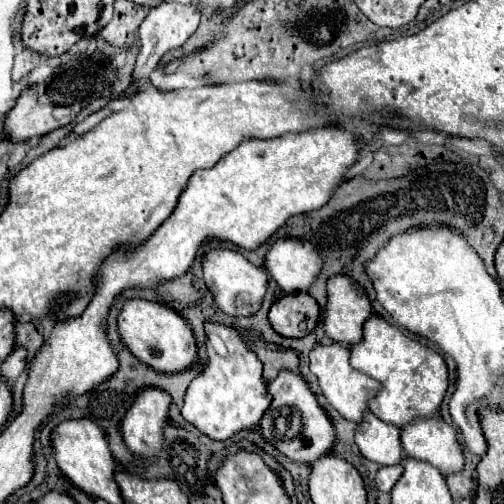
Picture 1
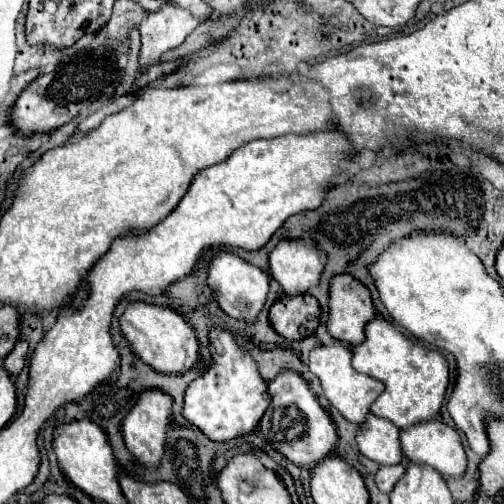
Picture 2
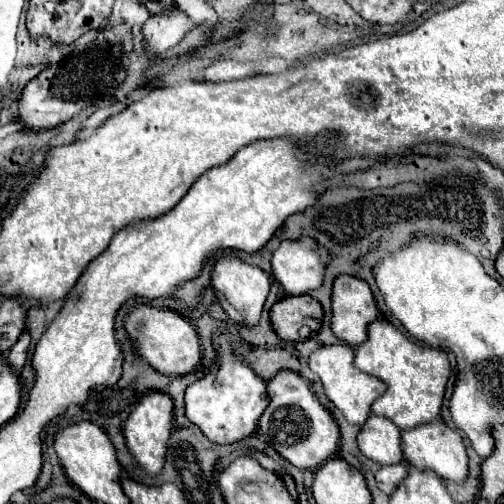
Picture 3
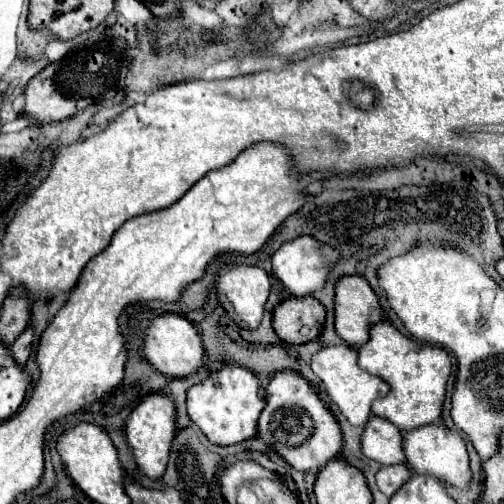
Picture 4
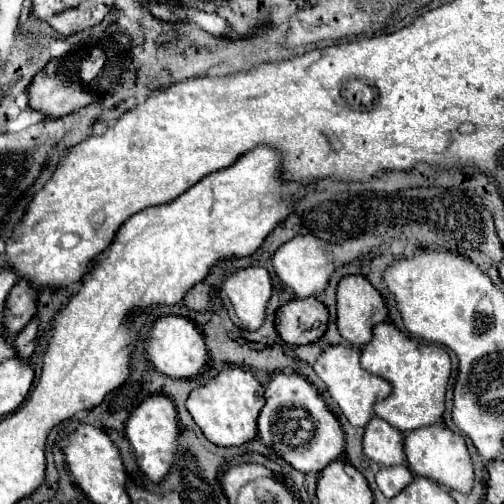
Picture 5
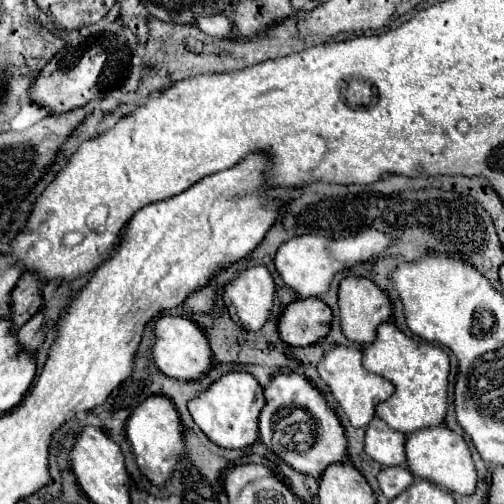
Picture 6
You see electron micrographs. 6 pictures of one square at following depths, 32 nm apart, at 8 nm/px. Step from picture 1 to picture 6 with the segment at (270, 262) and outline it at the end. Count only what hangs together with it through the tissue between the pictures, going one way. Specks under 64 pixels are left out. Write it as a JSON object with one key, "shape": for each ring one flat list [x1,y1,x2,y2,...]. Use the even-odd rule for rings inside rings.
{"shape":[[364,230,344,240,328,240,322,236,296,236,278,248,274,266,286,286,290,286,300,298,310,298,310,296,324,294,336,272,350,268,358,262,372,260,374,256,378,258,390,244,392,244,392,238,376,230]]}

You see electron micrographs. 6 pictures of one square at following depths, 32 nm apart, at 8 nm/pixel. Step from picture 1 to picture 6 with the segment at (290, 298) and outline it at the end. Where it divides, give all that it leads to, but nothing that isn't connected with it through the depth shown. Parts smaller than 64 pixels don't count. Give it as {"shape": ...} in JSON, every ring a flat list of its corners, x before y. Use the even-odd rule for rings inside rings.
{"shape":[[298,298,290,302,278,320,280,338,290,346,312,346,330,330,332,312,318,298]]}

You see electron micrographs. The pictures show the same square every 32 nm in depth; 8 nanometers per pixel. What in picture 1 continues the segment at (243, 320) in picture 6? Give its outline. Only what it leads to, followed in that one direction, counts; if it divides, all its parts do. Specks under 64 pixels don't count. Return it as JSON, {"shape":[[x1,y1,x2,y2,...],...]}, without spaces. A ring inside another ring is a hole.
{"shape":[[212,248,202,256,202,276,208,290,212,292,216,304,230,316,250,316,254,314,264,298,268,274,264,268,254,266,242,254,230,248]]}

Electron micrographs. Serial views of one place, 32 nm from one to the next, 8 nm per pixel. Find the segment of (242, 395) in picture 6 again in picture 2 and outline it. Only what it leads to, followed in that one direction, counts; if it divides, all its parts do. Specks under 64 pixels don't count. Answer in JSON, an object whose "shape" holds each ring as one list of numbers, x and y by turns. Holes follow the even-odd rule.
{"shape":[[212,328,208,336,212,364,188,386,182,416,210,440,226,442,258,428,262,414,270,406,270,396,256,360,236,342,232,332,224,328]]}

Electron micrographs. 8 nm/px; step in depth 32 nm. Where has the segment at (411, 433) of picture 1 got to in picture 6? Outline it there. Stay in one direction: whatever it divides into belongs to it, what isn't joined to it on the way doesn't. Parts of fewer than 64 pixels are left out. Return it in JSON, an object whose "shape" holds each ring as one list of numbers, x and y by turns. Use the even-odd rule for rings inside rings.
{"shape":[[430,426,430,428,408,434,406,458,408,458,408,468,416,478,430,480,448,492,472,494,476,488,476,470,470,458,470,450,464,438,446,426]]}

